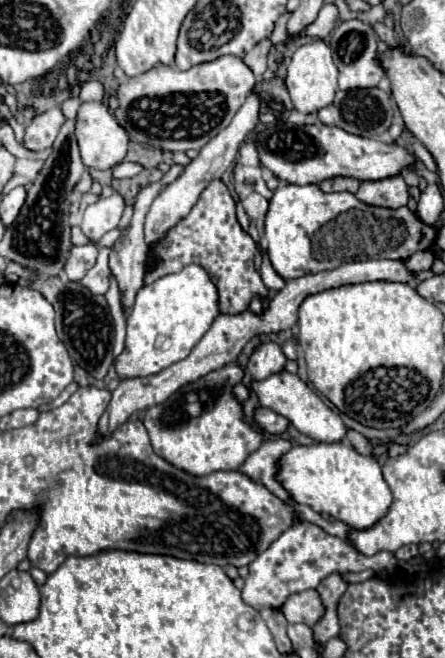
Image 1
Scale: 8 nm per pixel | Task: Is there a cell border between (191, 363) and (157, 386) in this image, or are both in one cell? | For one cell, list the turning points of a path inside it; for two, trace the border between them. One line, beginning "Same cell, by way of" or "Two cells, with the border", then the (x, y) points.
Same cell, by way of (164, 387)

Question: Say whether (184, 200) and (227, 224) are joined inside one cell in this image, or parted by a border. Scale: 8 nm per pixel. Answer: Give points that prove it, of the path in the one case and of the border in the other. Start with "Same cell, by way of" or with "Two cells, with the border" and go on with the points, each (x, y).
Two cells, with the border (166, 235), (180, 220), (183, 220), (190, 214), (196, 202), (200, 199), (200, 194), (204, 192), (212, 180), (224, 178)

